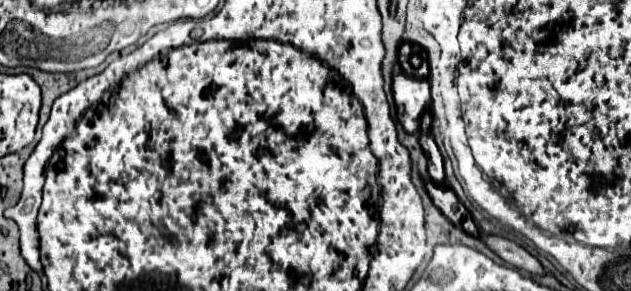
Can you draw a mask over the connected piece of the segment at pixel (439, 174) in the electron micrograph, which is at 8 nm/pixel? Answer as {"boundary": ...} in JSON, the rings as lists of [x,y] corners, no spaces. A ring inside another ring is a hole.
{"boundary":[[[423,114],[423,122],[421,122],[421,146],[423,152],[429,160],[429,176],[435,184],[445,186],[445,170],[443,170],[443,156],[437,148],[437,144],[433,142],[433,138],[427,134],[427,128],[431,126],[431,114]]]}

